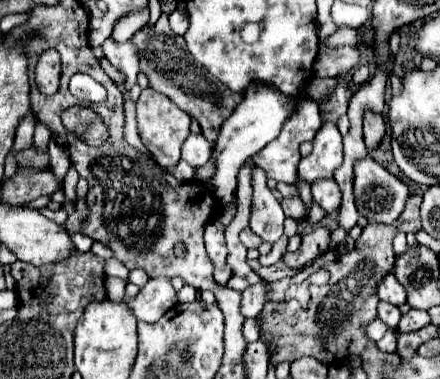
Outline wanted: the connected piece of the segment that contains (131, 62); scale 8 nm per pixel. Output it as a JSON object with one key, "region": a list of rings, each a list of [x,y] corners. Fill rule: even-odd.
{"region":[[[107,39],[103,43],[103,53],[107,57],[107,61],[125,75],[123,87],[129,91],[135,83],[137,83],[137,49],[127,41],[127,43],[113,43],[111,39]]]}

